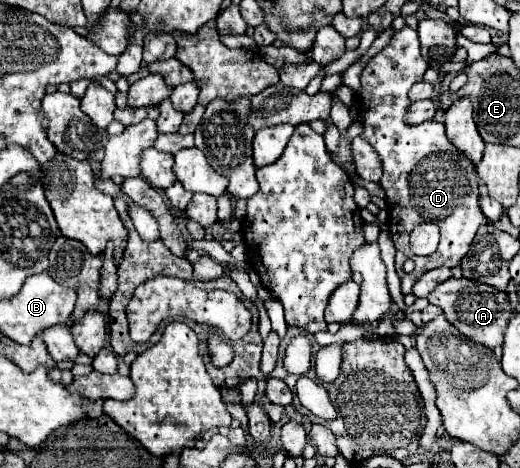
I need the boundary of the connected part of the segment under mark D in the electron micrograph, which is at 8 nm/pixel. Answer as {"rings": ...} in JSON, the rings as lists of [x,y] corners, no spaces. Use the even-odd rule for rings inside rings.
{"rings":[[[403,27],[395,33],[385,49],[367,61],[361,73],[361,89],[357,95],[359,119],[363,125],[361,137],[371,143],[375,153],[383,163],[383,177],[379,185],[387,195],[387,213],[389,213],[389,233],[395,243],[395,267],[401,281],[417,281],[423,273],[435,267],[457,267],[479,229],[481,223],[487,223],[481,217],[479,207],[479,177],[475,163],[467,159],[465,153],[459,153],[455,145],[445,135],[445,125],[437,121],[425,121],[421,125],[407,125],[403,117],[411,105],[409,89],[423,81],[427,63],[419,53],[419,35],[411,27]],[[433,221],[441,227],[439,249],[429,257],[419,257],[409,249],[409,233],[425,223]],[[407,259],[415,261],[411,273],[403,271]]]}

